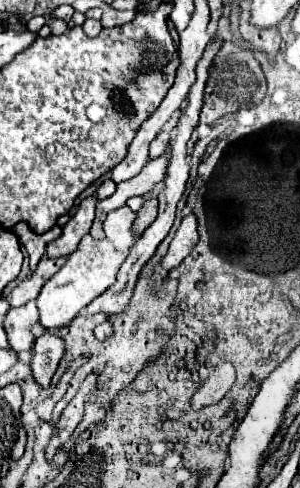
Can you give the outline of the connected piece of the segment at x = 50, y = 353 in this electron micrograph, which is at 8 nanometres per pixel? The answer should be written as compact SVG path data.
M44 331L34 345L34 361L32 361L32 373L34 379L48 389L50 379L56 373L62 357L66 353L66 343L54 333L54 331Z

